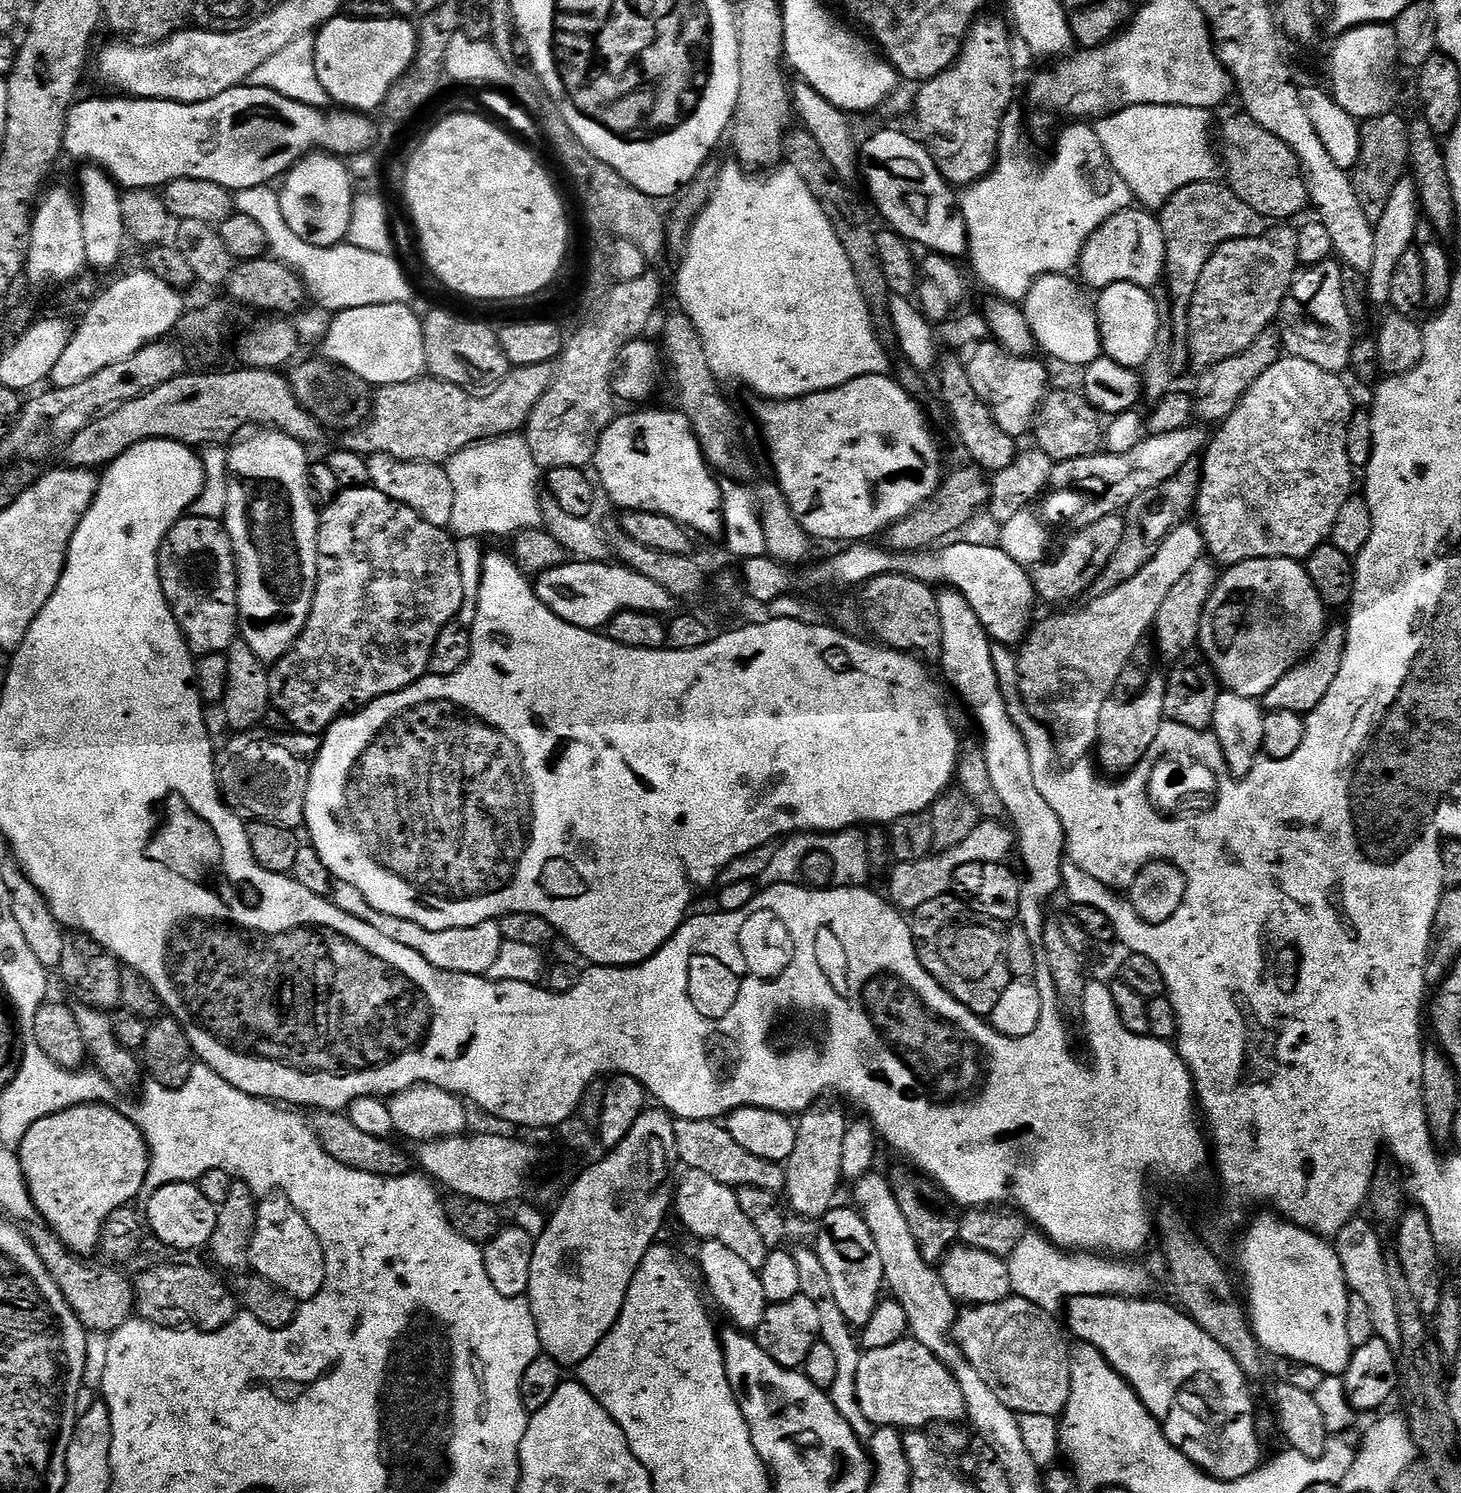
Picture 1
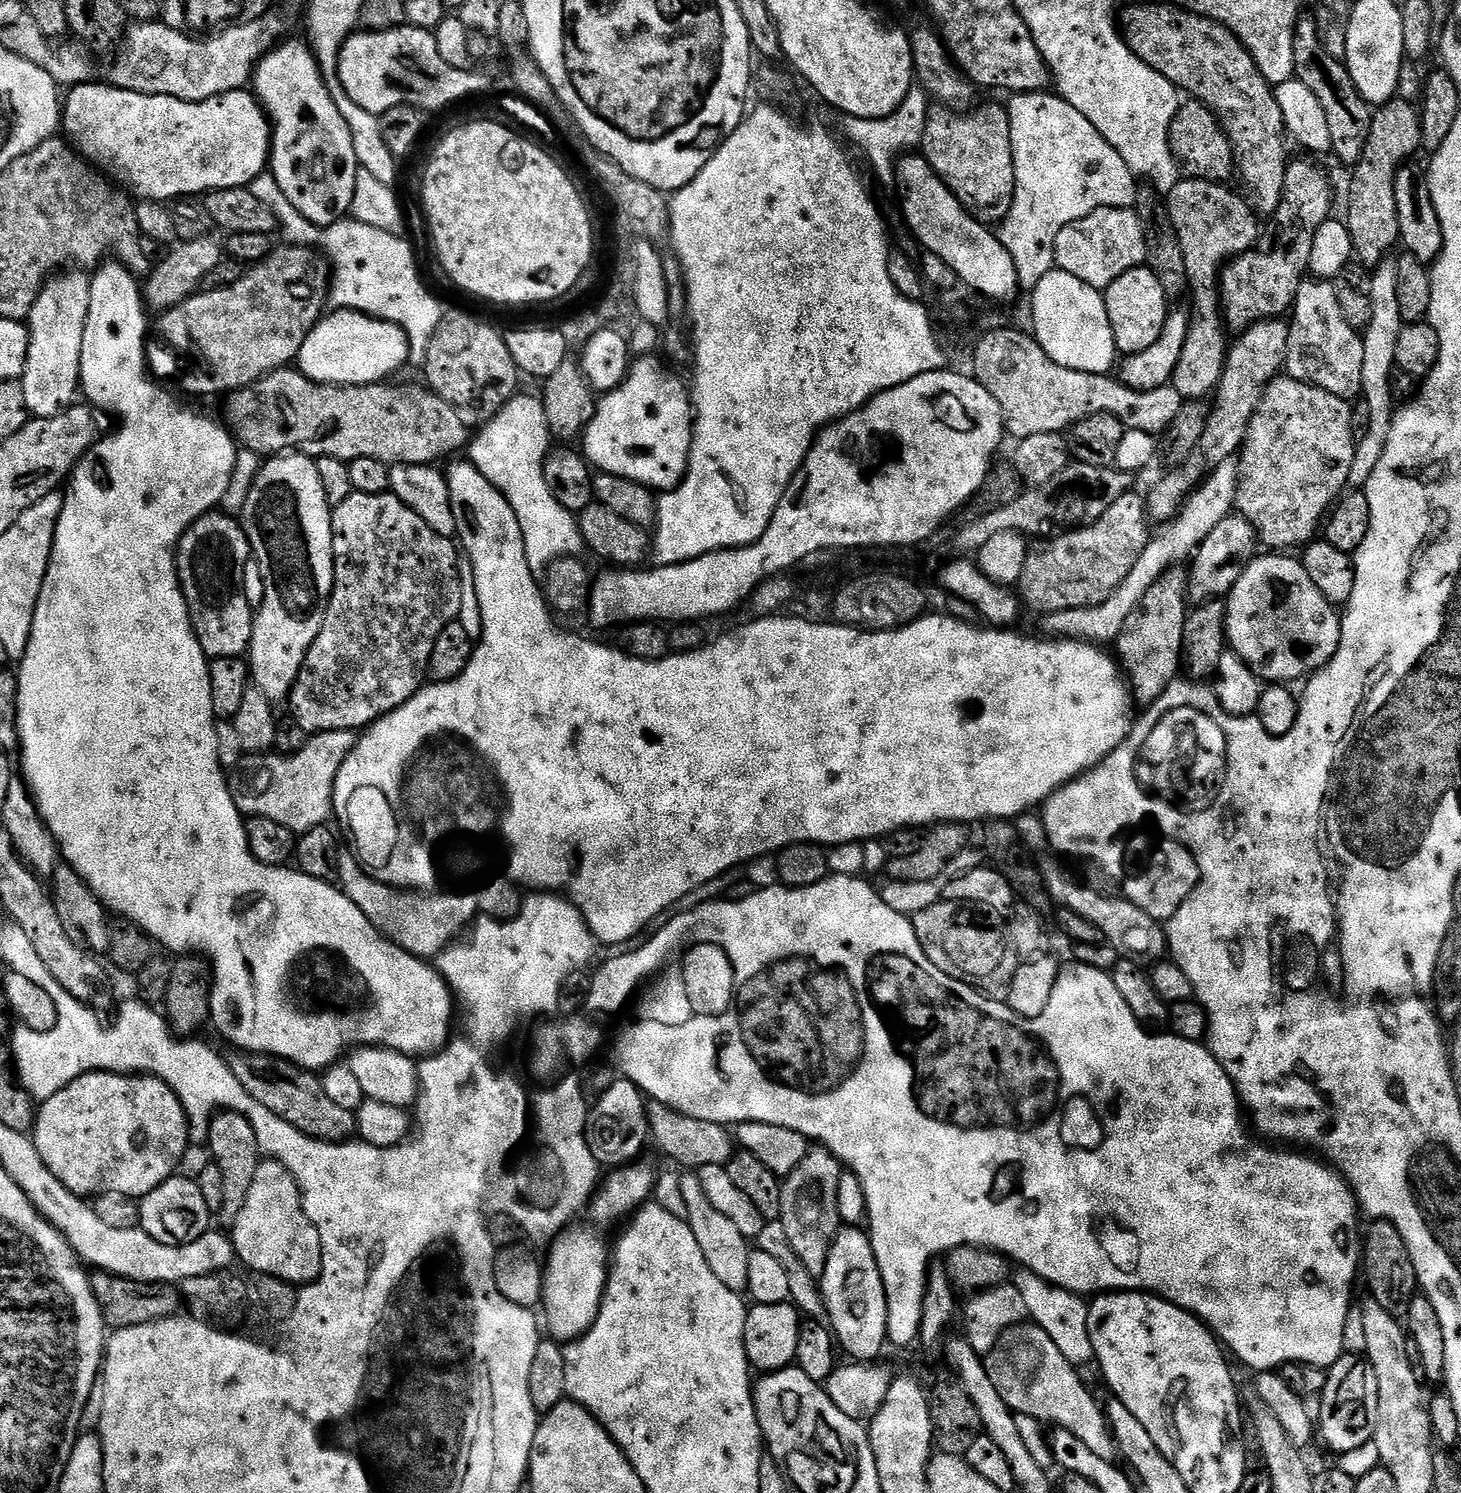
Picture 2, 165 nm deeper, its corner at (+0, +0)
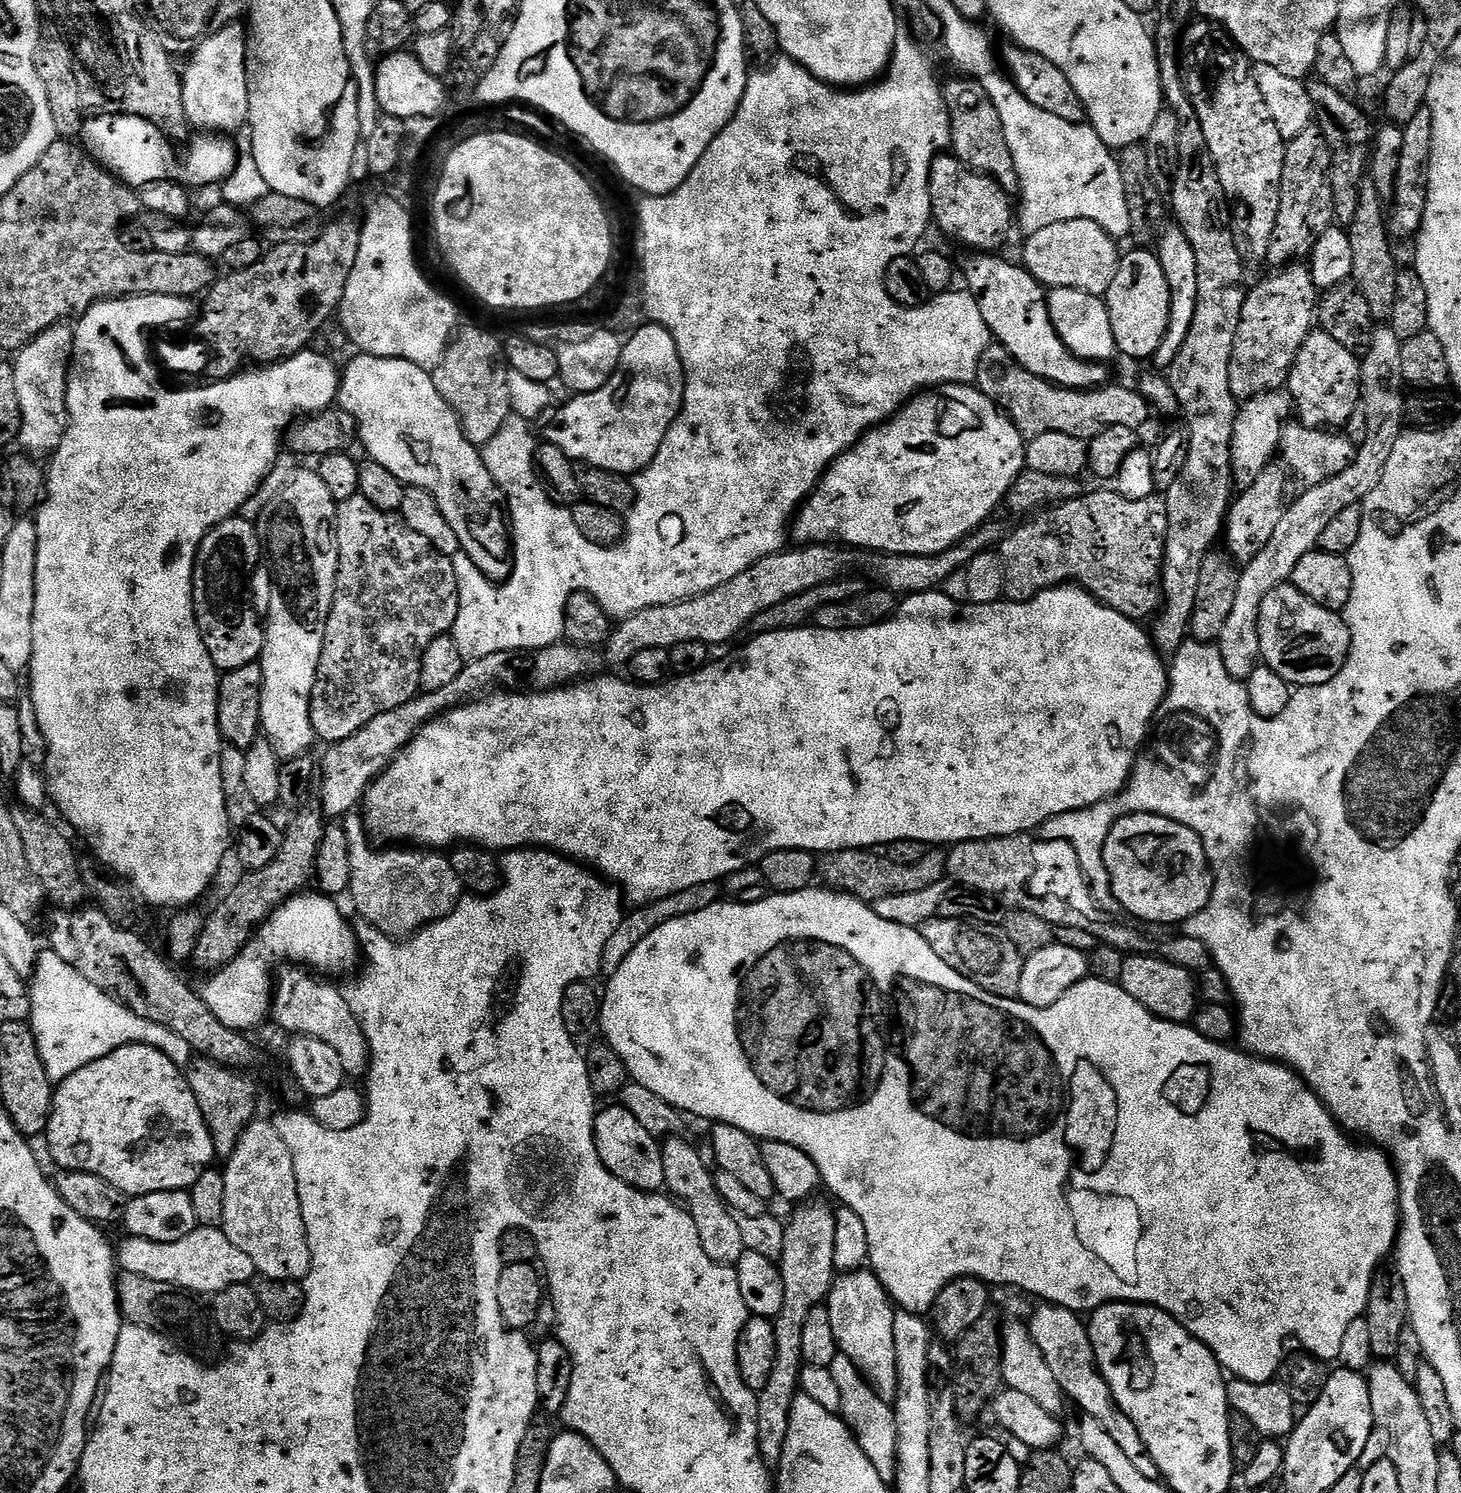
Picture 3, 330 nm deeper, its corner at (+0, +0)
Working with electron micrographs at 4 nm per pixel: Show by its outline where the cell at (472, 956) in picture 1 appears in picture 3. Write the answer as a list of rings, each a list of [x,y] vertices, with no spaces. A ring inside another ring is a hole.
[[[351,812],[343,817],[342,825],[347,834],[347,844],[350,854],[351,876],[350,885],[348,889],[348,896],[351,896],[352,902],[357,912],[365,919],[364,922],[371,928],[376,928],[384,936],[391,936],[393,938],[407,938],[416,931],[420,931],[425,925],[431,924],[433,920],[441,920],[443,916],[449,916],[451,912],[460,903],[462,897],[465,895],[466,889],[463,882],[458,878],[458,874],[454,874],[454,866],[451,859],[447,855],[441,854],[436,850],[427,850],[421,848],[405,848],[406,850],[376,850],[374,851],[368,840],[370,841],[367,828],[364,827],[363,817],[356,812]]]

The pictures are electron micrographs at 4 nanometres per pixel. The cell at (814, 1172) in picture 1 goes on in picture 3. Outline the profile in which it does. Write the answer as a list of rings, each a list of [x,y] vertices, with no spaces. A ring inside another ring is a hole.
[[[809,1198],[792,1212],[792,1217],[787,1218],[784,1224],[784,1241],[782,1252],[778,1261],[778,1267],[782,1274],[782,1310],[774,1317],[774,1342],[776,1343],[776,1357],[774,1358],[774,1370],[770,1370],[770,1378],[766,1386],[756,1393],[758,1402],[758,1450],[760,1457],[769,1466],[779,1465],[782,1458],[782,1450],[786,1446],[786,1434],[790,1434],[790,1410],[794,1406],[794,1398],[800,1387],[800,1369],[805,1367],[802,1358],[802,1325],[810,1315],[810,1310],[821,1307],[828,1299],[828,1292],[832,1288],[832,1282],[836,1279],[838,1271],[834,1264],[834,1228],[835,1211],[833,1205],[828,1205],[824,1200]]]

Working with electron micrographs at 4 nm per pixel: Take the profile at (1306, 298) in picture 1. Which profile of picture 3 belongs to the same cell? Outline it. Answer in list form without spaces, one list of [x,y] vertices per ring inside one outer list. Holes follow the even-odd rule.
[[[1314,330],[1306,338],[1306,342],[1302,346],[1302,350],[1298,350],[1298,358],[1292,367],[1292,373],[1288,375],[1286,391],[1292,397],[1292,403],[1295,411],[1298,413],[1299,423],[1305,424],[1307,428],[1323,428],[1325,430],[1340,430],[1343,429],[1343,424],[1351,418],[1352,415],[1357,415],[1358,405],[1361,403],[1360,398],[1360,360],[1357,353],[1351,352],[1346,346],[1342,346],[1342,342],[1334,342],[1334,338],[1330,338],[1330,334],[1326,334],[1322,330]]]

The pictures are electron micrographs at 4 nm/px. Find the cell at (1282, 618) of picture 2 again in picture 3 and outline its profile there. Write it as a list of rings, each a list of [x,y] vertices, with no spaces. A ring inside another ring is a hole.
[[[1289,582],[1278,585],[1270,590],[1270,594],[1266,594],[1266,598],[1262,598],[1262,606],[1258,610],[1258,642],[1260,659],[1270,670],[1274,670],[1290,686],[1309,688],[1330,682],[1330,678],[1342,670],[1352,645],[1352,635],[1341,613],[1326,610],[1318,606],[1318,602],[1310,602],[1306,594]]]

